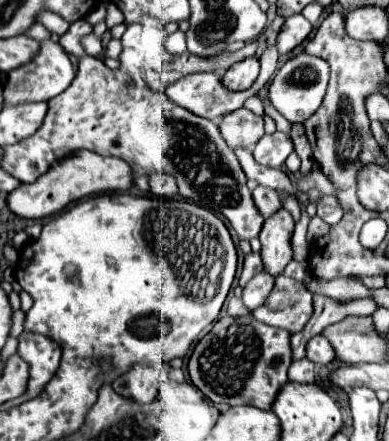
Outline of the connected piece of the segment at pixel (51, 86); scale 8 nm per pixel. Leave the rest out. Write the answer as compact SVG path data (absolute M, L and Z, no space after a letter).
M43 40L39 52L33 56L31 62L9 72L9 82L3 88L3 96L7 104L19 104L29 100L49 100L61 94L73 82L73 78L75 78L75 68L65 48L59 42Z

